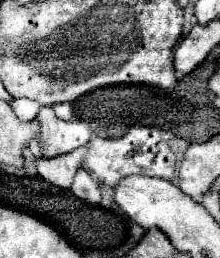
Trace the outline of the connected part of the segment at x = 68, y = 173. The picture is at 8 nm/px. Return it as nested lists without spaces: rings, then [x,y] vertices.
[[[80,147],[80,149],[76,149],[76,153],[70,153],[70,155],[60,155],[60,157],[50,157],[50,159],[36,159],[36,157],[32,157],[29,149],[24,149],[24,157],[34,161],[40,177],[44,177],[48,183],[52,183],[56,187],[62,187],[62,189],[70,189],[76,171],[84,163],[86,153],[88,153],[88,149]]]

